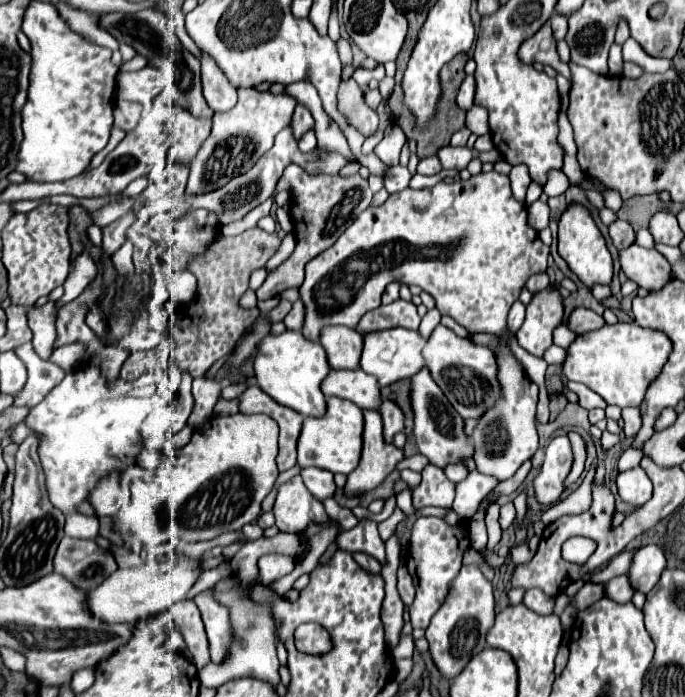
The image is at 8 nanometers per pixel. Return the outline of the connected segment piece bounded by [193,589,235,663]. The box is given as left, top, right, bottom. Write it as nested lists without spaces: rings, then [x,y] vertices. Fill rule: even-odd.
[[[205,589],[193,601],[197,603],[205,623],[209,649],[211,649],[211,661],[223,663],[235,639],[235,631],[231,631],[229,609],[225,605],[219,605],[213,595],[215,595],[215,589]]]

